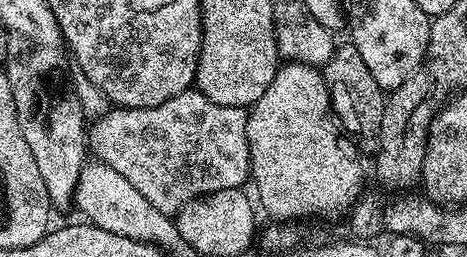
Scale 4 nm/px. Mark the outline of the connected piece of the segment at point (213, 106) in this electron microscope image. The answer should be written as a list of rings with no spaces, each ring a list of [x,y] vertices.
[[[188,90],[152,108],[110,109],[89,128],[89,152],[98,163],[107,164],[121,178],[129,178],[140,194],[149,198],[157,210],[179,213],[190,200],[210,196],[226,188],[243,188],[251,180],[251,155],[247,137],[248,109],[221,106],[203,92]]]

